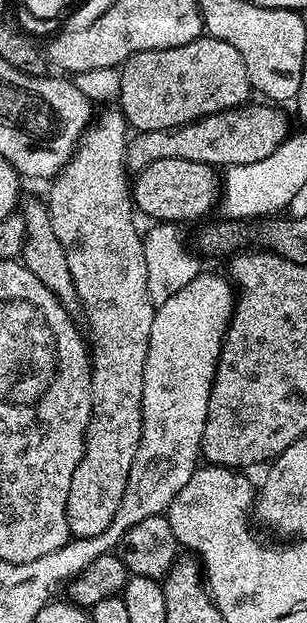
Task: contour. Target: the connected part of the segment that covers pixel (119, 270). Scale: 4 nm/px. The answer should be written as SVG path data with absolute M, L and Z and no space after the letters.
M107 108L103 115L96 117L86 132L79 138L79 145L71 153L71 159L64 164L62 170L55 175L50 183L51 191L45 197L45 205L49 216L53 220L53 232L57 232L57 240L61 240L61 248L65 248L65 260L69 260L69 272L75 281L77 296L83 305L82 317L87 318L89 334L89 354L91 359L91 419L85 440L85 452L81 456L81 464L73 472L73 484L69 484L69 500L67 501L67 519L72 535L77 538L85 536L101 536L105 528L113 520L117 508L121 505L121 496L125 496L125 480L129 480L129 468L133 468L133 460L137 456L137 448L141 444L141 428L143 427L143 373L145 372L145 356L149 352L149 332L153 328L155 306L149 300L149 284L147 283L147 269L145 268L144 235L139 234L135 227L136 215L133 213L133 199L129 189L129 171L125 161L127 143L129 141L129 127L127 117L118 108Z

